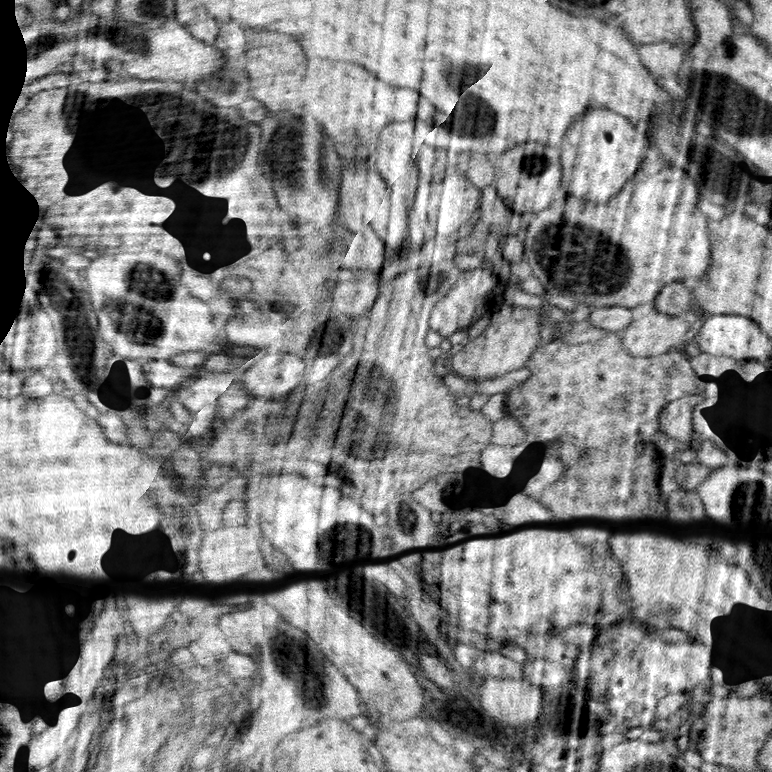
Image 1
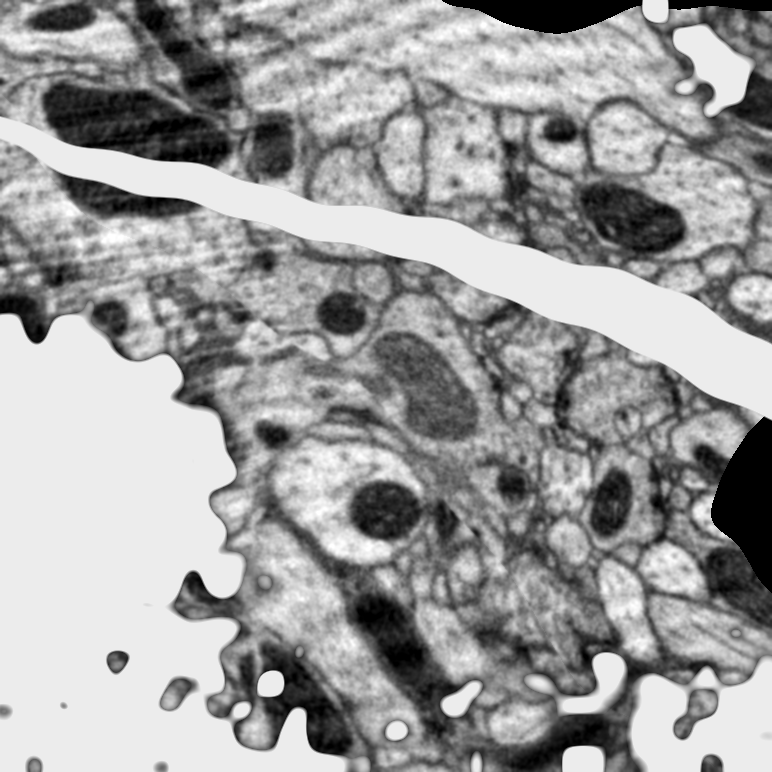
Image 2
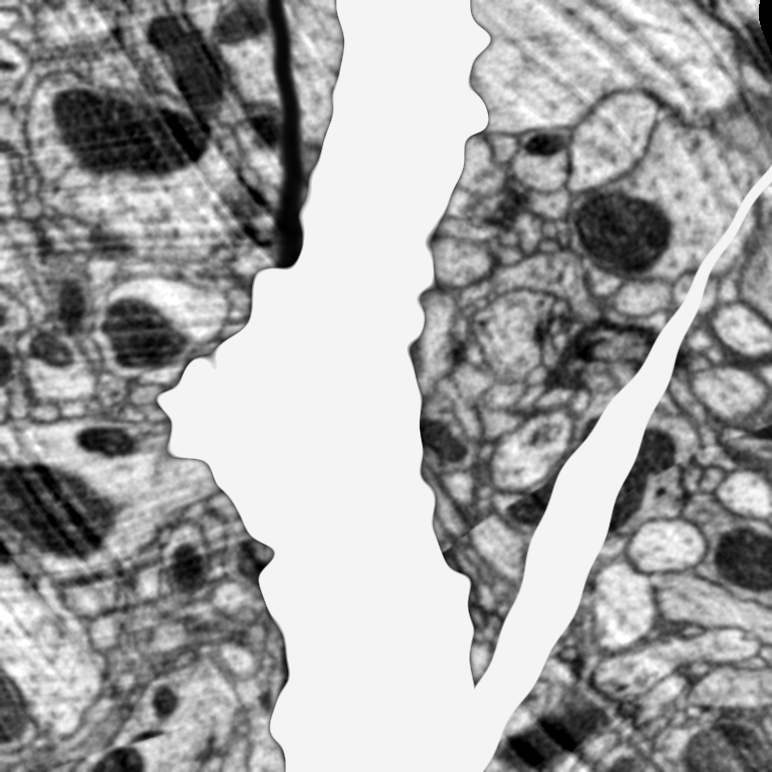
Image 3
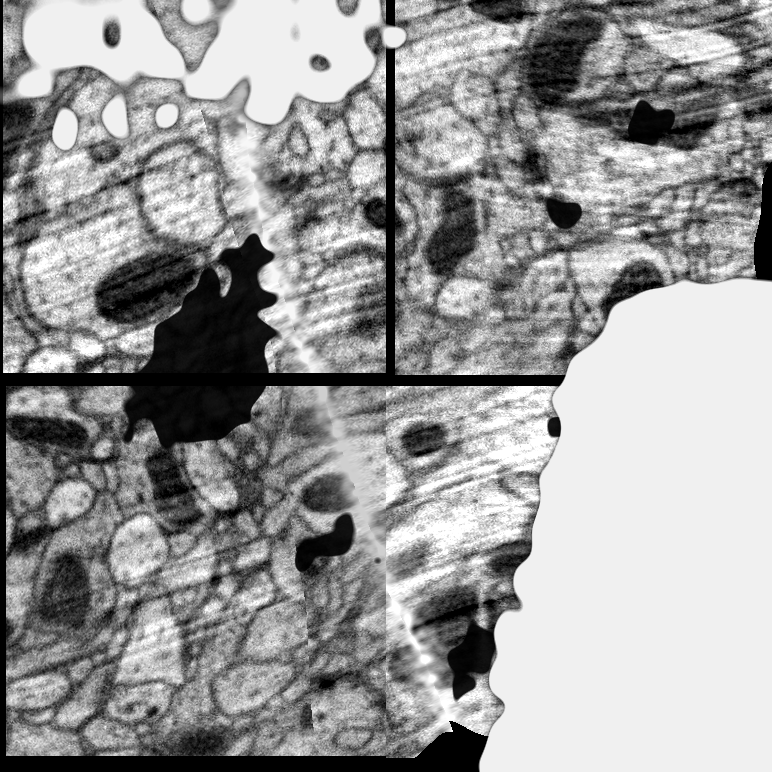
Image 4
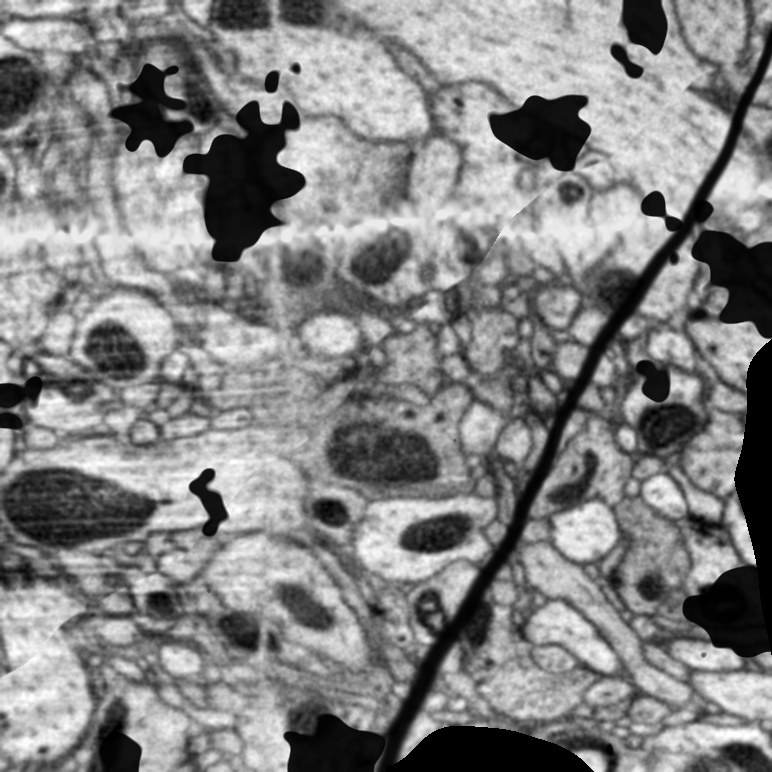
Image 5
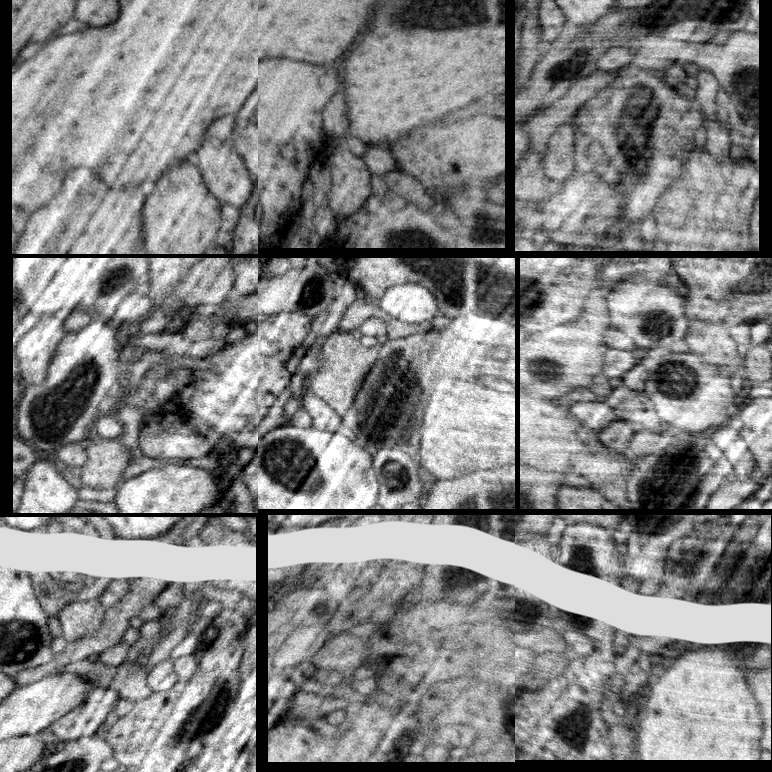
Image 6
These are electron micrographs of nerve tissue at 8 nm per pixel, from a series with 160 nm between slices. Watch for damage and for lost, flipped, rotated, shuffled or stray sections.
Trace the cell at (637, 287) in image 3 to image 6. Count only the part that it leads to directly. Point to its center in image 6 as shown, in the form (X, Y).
(212, 281)

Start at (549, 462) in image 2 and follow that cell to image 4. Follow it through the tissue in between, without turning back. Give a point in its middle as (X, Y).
(211, 475)

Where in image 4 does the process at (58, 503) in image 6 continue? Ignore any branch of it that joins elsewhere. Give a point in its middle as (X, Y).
(69, 500)

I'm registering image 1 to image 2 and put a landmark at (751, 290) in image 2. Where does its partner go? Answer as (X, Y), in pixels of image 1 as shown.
(718, 336)

